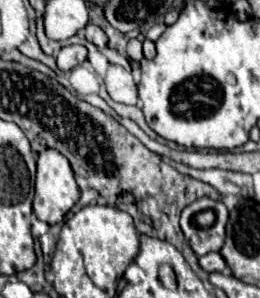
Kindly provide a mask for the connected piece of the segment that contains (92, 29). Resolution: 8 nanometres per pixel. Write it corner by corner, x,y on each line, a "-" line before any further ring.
94,23
86,25
86,39
97,47
106,47
106,43
108,43
106,33

